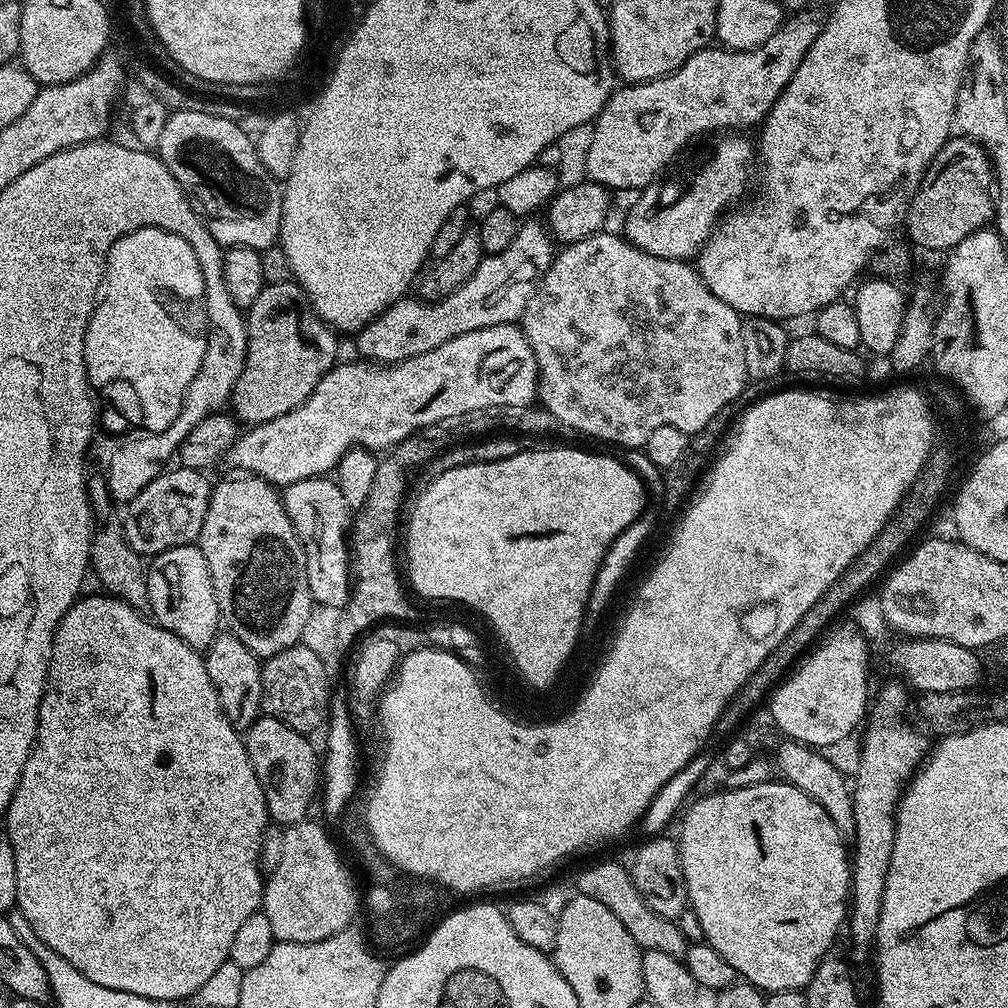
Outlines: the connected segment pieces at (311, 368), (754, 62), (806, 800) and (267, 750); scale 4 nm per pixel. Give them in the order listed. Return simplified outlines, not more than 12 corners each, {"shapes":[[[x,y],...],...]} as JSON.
{"shapes":[[[292,280],[246,310],[230,394],[241,425],[282,418],[337,363],[338,336]],[[824,29],[698,50],[617,87],[587,179],[643,190],[695,136],[759,125]],[[793,784],[697,795],[682,874],[706,943],[807,989],[850,912],[830,814]],[[267,714],[246,729],[268,815],[299,824],[318,796],[318,752]]]}

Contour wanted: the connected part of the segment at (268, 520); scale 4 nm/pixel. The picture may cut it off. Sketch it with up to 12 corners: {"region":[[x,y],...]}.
{"region":[[212,484],[198,547],[227,631],[303,641],[306,554],[277,485]]}

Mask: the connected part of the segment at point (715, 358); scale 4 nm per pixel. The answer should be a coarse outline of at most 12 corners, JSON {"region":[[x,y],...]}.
{"region":[[563,245],[524,337],[557,425],[643,449],[749,383],[691,263]]}

